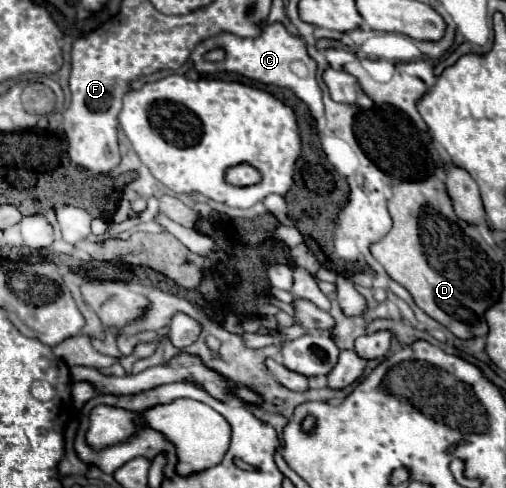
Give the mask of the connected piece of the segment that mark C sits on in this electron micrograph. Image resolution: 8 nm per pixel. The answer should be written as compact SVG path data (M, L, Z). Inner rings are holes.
M265 23L259 39L257 37L237 37L233 33L213 35L213 37L201 41L193 49L191 61L201 75L227 71L227 73L237 73L237 75L243 75L247 79L259 81L263 85L285 87L285 89L293 91L309 107L309 111L315 119L319 119L323 115L323 101L321 101L323 91L317 83L317 61L307 53L307 43L299 35L291 35L285 29L285 25L281 25L281 23ZM213 47L225 47L227 57L223 61L217 61L217 63L205 61L203 53L207 53Z

